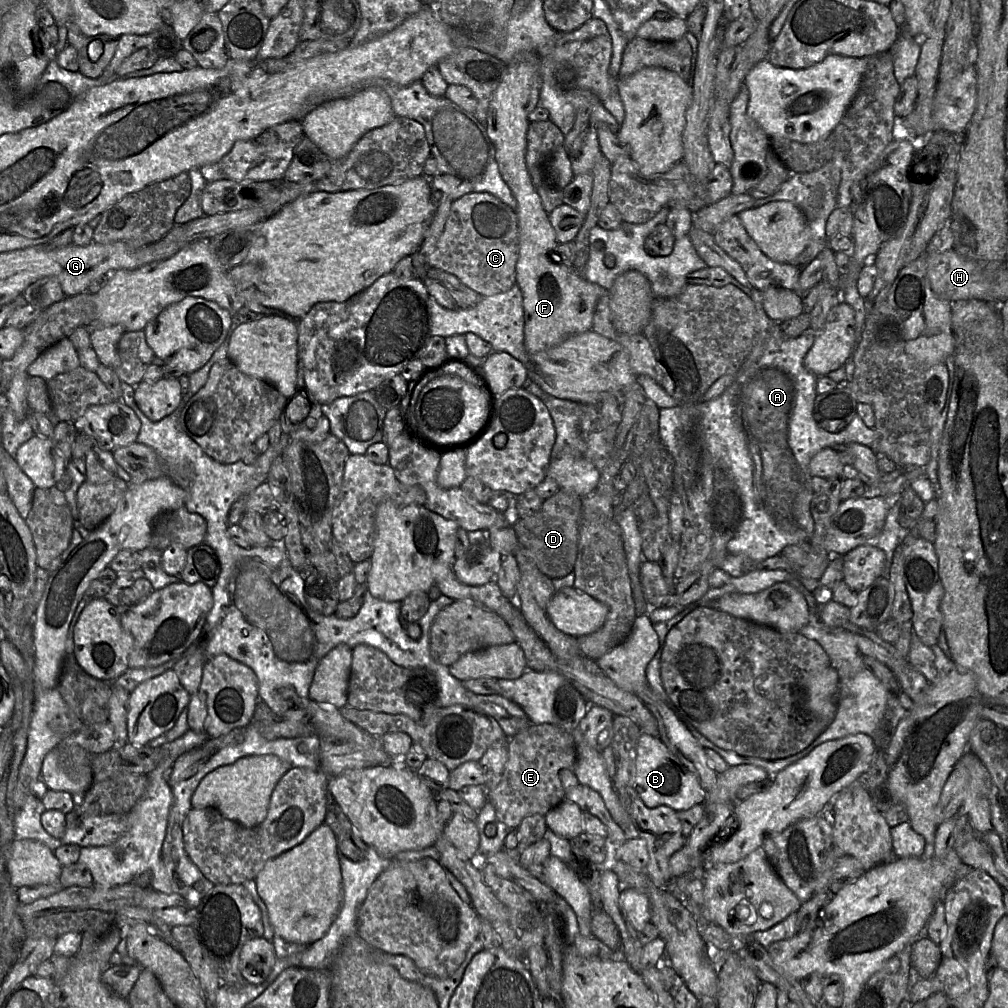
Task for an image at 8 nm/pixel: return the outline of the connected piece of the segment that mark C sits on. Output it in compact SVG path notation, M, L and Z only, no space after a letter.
M470 192L452 202L428 266L456 276L481 296L508 291L516 283L518 220L515 210L488 192Z

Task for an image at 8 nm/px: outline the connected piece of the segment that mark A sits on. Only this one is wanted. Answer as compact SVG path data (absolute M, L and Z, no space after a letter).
M779 323L769 331L766 351L754 363L742 366L736 379L718 397L707 402L682 404L670 408L660 408L659 438L675 461L679 443L688 434L693 434L703 444L714 467L724 471L738 486L743 504L744 520L736 535L727 544L731 554L744 555L755 562L782 554L791 545L809 542L815 521L811 513L811 502L815 495L809 473L812 457L825 447L835 444L859 443L872 449L880 434L875 427L867 427L856 413L849 424L838 432L820 428L813 418L813 405L818 376L804 366L804 358L814 343L816 332L808 327L795 338L786 337Z

